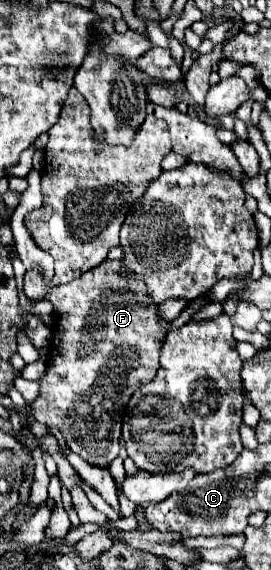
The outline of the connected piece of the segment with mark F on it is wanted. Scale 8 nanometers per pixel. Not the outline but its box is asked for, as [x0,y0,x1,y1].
[31,260,171,468]

